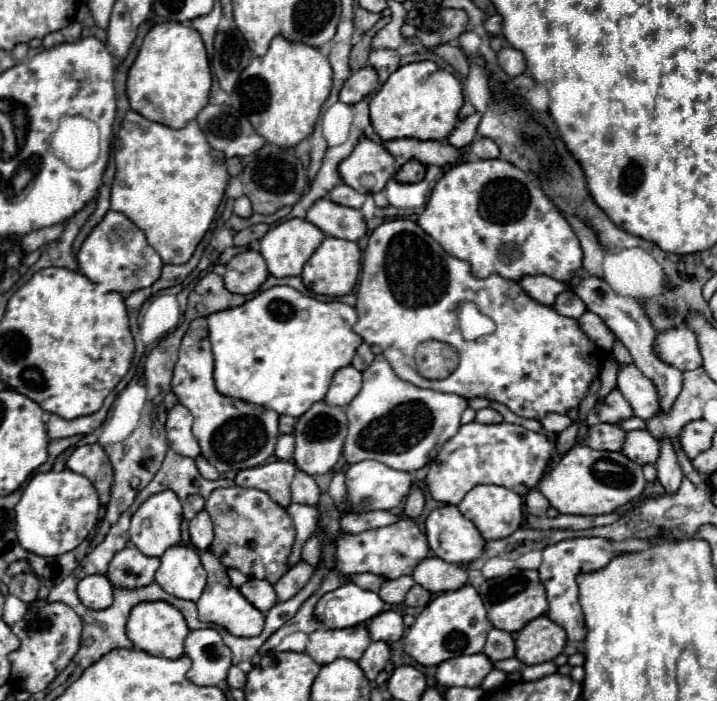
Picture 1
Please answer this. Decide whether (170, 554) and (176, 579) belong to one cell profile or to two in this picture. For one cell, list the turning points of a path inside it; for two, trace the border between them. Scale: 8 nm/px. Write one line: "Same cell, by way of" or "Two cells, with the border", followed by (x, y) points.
Same cell, by way of (180, 566)

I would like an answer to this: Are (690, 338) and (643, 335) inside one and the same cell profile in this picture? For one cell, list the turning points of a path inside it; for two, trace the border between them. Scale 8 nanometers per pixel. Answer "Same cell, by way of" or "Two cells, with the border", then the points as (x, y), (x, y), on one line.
Two cells, with the border (657, 332), (656, 340), (654, 341), (653, 346), (654, 353), (664, 363), (666, 363), (666, 365), (676, 367), (676, 369), (679, 369), (682, 372)

